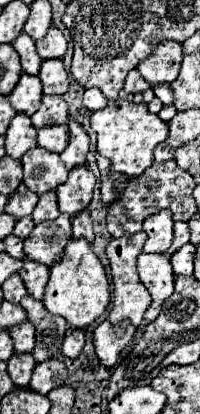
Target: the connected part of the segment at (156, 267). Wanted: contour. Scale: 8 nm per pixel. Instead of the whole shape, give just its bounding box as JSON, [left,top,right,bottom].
[137,254,175,322]

